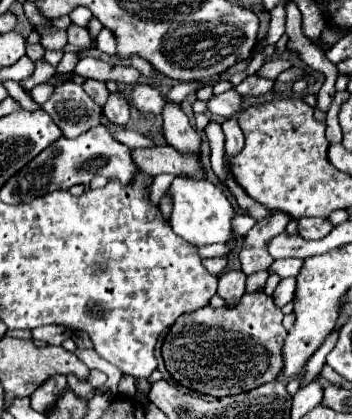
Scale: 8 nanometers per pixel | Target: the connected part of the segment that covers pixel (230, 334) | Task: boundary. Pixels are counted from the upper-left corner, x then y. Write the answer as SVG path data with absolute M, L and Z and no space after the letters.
M264 291L244 293L240 303L234 307L214 309L208 305L194 313L180 315L162 343L162 357L166 369L180 385L214 397L230 397L270 383L282 371L282 343L288 335L288 331L282 327L282 317L284 313L274 303L274 297L266 295Z

